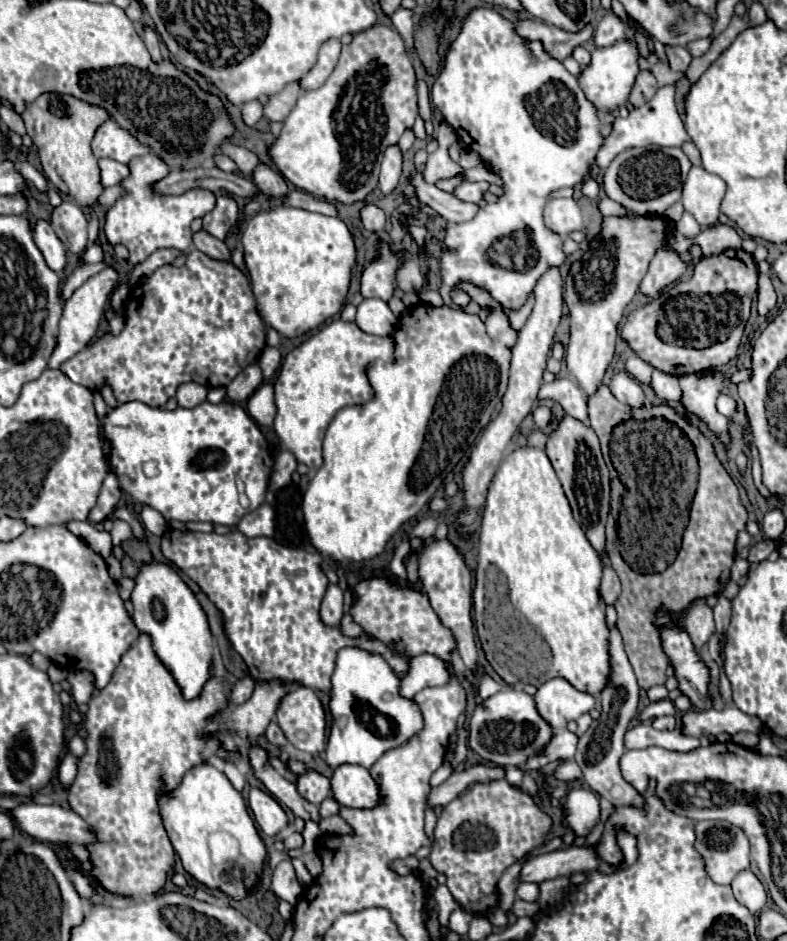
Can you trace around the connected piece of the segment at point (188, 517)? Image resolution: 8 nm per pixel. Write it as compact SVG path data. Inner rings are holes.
M140 401L124 403L112 409L104 421L104 433L112 443L110 463L120 479L120 485L136 501L158 509L166 519L188 521L208 521L218 525L236 525L248 511L264 505L264 495L268 489L268 479L272 473L274 457L270 453L268 441L254 423L254 419L236 403L222 401L212 405L208 401L194 409L178 407L174 411L154 409ZM144 461L158 461L158 475L148 479L140 475L140 465ZM240 493L250 499L250 509L240 505Z

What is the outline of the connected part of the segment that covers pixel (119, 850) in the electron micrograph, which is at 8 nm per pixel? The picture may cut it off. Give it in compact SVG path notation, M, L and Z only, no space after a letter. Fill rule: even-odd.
M140 635L140 639L132 645L132 649L124 655L108 687L104 687L90 699L90 709L86 713L88 751L78 763L78 775L70 787L68 799L72 811L76 811L98 835L98 843L88 847L88 851L94 863L92 875L100 887L112 893L130 895L134 899L150 899L166 883L168 871L174 865L174 849L162 827L162 819L158 813L158 795L162 791L174 789L188 769L208 761L208 757L212 755L218 755L222 759L228 757L228 753L222 751L212 737L206 737L202 733L210 717L226 707L228 701L224 697L222 681L218 677L210 679L204 685L200 699L192 699L192 701L182 699L180 687L176 687L176 681L172 679L172 675L168 675L168 669L160 663L160 659L156 659L156 653L152 651L152 643L150 639L144 639L144 635ZM104 739L110 743L110 751L114 753L116 759L114 781L106 781L98 765L100 745Z

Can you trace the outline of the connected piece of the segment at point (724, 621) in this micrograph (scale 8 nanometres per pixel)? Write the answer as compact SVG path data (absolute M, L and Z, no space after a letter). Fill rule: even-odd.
M717 595L717 603L713 607L716 631L724 634L730 624L732 601L722 595Z

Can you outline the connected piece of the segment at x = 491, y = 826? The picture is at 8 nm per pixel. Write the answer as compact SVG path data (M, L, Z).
M506 779L474 783L442 809L436 829L434 829L436 841L432 847L430 863L434 865L436 871L442 871L446 875L446 879L448 879L446 885L462 909L470 911L472 915L486 917L498 905L498 889L496 889L498 877L516 859L524 857L534 847L542 845L550 827L552 827L550 817L546 813L542 813L540 807L534 803L534 799L528 793L524 793L520 787L510 785Z

